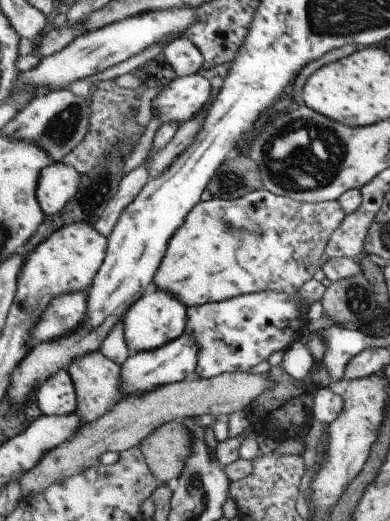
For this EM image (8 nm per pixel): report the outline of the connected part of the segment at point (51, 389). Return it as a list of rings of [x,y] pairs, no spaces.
[[[67,370],[47,379],[36,393],[36,403],[45,416],[71,415],[78,407],[76,383]]]

